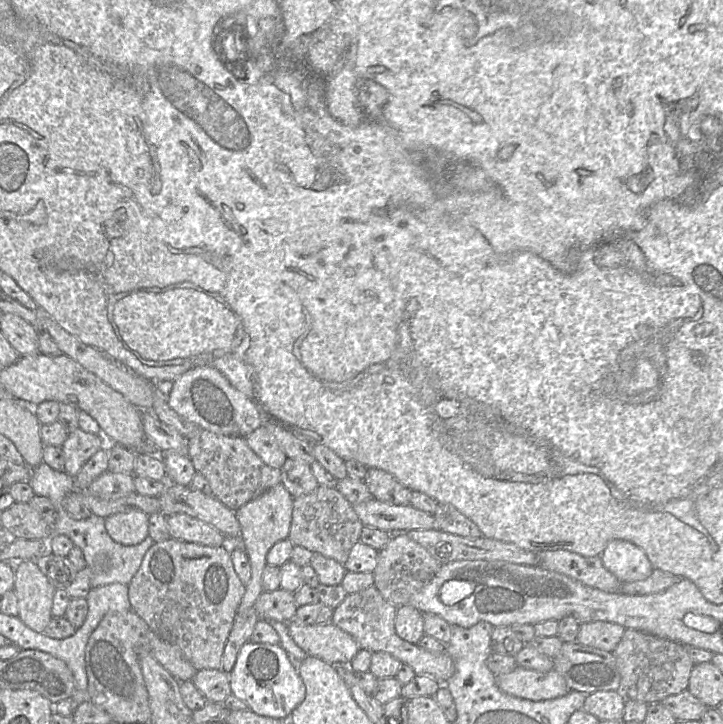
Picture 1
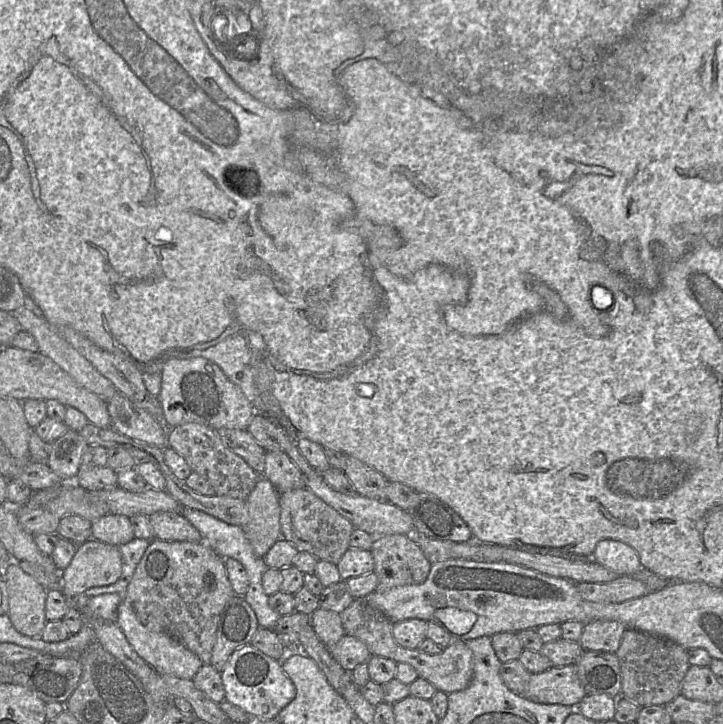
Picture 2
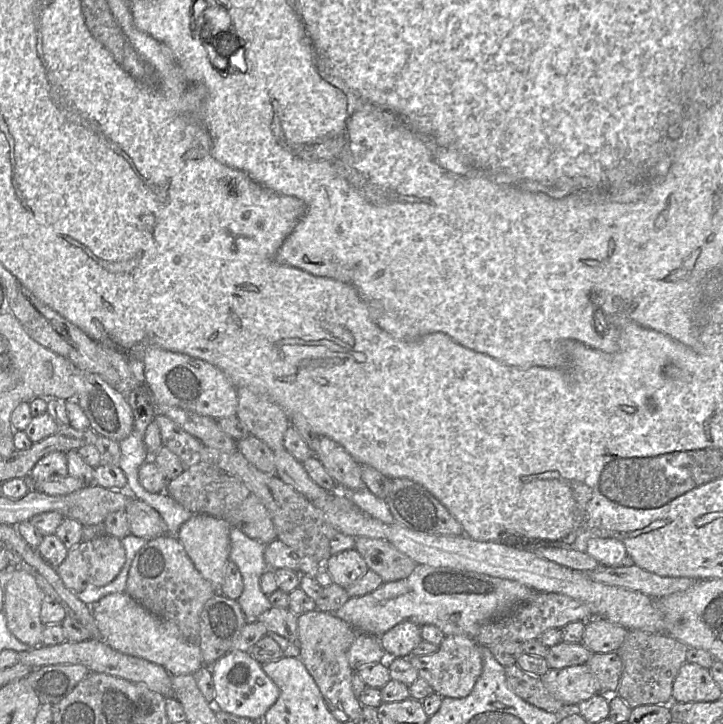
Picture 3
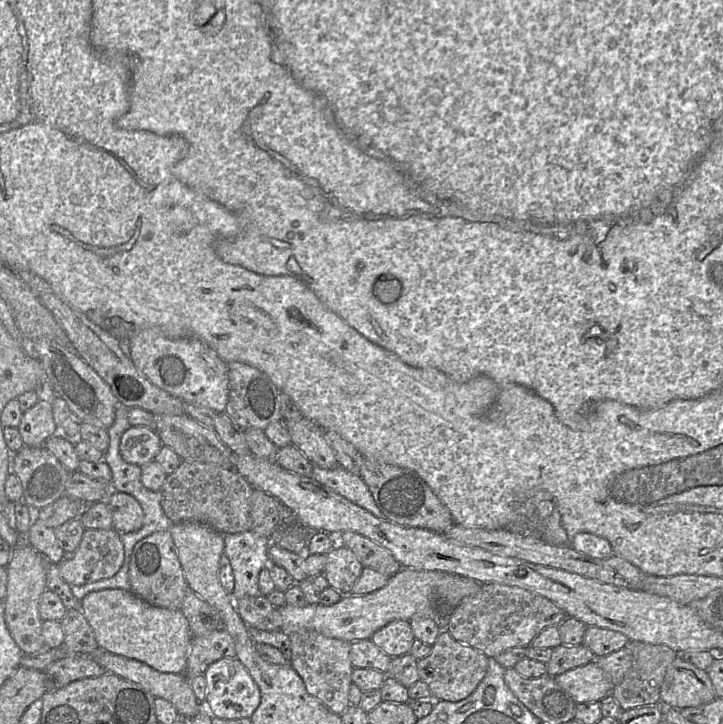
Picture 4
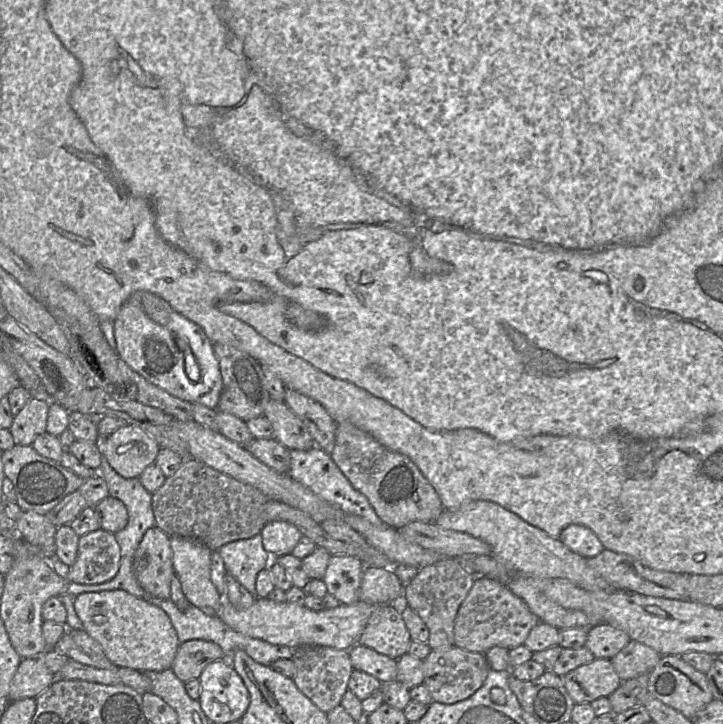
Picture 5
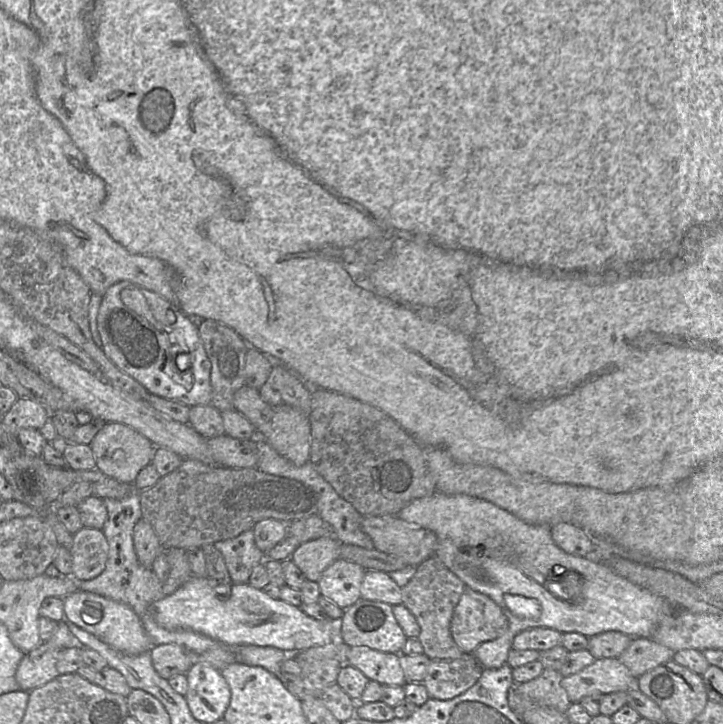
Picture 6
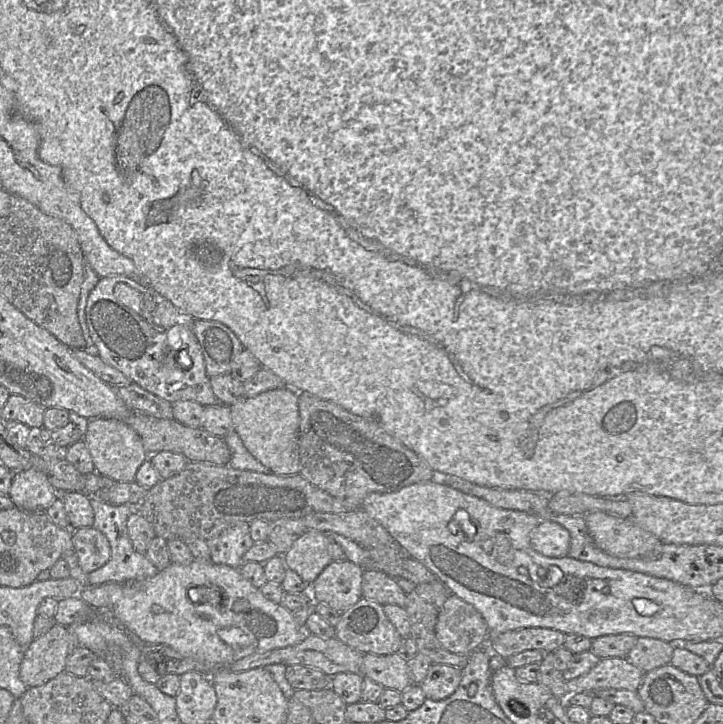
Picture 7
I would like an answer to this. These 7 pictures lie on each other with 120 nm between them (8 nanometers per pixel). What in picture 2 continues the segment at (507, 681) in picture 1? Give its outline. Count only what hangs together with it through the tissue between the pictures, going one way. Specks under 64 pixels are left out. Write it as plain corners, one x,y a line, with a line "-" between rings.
574,665
551,666
543,672
532,673
525,693
525,697
541,704
559,704
572,707
577,707
586,695

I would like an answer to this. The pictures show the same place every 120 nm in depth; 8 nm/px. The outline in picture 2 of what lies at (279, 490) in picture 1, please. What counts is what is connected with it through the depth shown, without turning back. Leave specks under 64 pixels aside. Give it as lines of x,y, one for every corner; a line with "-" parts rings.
260,477
246,499
248,522
240,526
254,553
264,558
272,545
280,538
279,491
265,477

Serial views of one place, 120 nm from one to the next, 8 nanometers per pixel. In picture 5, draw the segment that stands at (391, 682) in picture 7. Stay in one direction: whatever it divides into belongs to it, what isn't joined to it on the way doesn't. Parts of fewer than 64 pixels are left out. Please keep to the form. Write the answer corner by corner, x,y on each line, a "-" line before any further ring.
357,644
349,649
352,666
377,678
382,683
396,680
397,660

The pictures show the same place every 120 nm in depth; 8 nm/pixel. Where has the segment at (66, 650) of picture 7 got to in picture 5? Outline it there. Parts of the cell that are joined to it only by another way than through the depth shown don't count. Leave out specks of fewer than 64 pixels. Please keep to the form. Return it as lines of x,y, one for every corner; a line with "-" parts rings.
42,656
23,658
10,685
9,702
24,698
37,698
55,680

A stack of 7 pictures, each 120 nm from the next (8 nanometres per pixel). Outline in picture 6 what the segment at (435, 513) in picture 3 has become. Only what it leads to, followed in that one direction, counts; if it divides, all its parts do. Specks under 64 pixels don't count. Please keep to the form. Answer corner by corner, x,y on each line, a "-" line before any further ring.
311,387
309,463
362,516
397,516
412,501
436,492
422,445
382,410
351,396

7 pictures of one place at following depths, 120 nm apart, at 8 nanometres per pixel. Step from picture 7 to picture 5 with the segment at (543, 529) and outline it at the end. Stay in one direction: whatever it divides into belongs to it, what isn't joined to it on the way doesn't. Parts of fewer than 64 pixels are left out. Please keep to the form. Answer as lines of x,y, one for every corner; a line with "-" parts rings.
571,524
564,528
559,540
571,551
584,558
595,557
604,550
603,544
595,533
578,524

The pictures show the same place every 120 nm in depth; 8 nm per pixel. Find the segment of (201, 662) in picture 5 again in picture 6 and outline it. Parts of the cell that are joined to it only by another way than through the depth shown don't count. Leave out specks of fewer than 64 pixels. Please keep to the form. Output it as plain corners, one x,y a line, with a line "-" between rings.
162,644
150,651
152,664
156,672
168,680
178,674
186,674
193,666
189,651
176,644

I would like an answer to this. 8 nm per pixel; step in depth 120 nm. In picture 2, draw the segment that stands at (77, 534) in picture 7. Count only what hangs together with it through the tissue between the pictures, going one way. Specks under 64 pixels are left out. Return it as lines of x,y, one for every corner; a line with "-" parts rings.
90,539
77,550
70,565
62,571
61,591
67,599
84,597
88,589
114,584
122,574
122,557
118,546

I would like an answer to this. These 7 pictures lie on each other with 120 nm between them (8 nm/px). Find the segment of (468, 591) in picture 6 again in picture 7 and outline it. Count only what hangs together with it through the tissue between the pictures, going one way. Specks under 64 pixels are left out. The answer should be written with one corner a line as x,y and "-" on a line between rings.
453,594
439,612
435,633
446,650
459,655
469,655
488,641
488,627
483,616

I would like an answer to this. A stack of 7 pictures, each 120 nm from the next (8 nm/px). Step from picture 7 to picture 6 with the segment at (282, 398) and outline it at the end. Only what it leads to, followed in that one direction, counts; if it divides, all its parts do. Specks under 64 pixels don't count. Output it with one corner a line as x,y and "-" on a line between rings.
286,404
273,406
269,433
262,437
280,456
296,466
309,461
311,427
308,416
300,409

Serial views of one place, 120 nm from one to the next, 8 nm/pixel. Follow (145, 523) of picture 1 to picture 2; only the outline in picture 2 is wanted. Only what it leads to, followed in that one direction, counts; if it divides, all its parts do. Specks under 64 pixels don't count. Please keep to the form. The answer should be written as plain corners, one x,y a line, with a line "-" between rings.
108,514
92,522
92,539
120,546
135,539
131,518

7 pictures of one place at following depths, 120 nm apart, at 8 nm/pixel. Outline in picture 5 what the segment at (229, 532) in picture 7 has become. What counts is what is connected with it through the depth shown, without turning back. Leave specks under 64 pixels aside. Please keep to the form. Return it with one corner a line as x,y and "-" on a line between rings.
260,534
227,543
217,552
223,558
227,573
253,595
256,594
258,573
268,568
272,559
276,558
264,549

